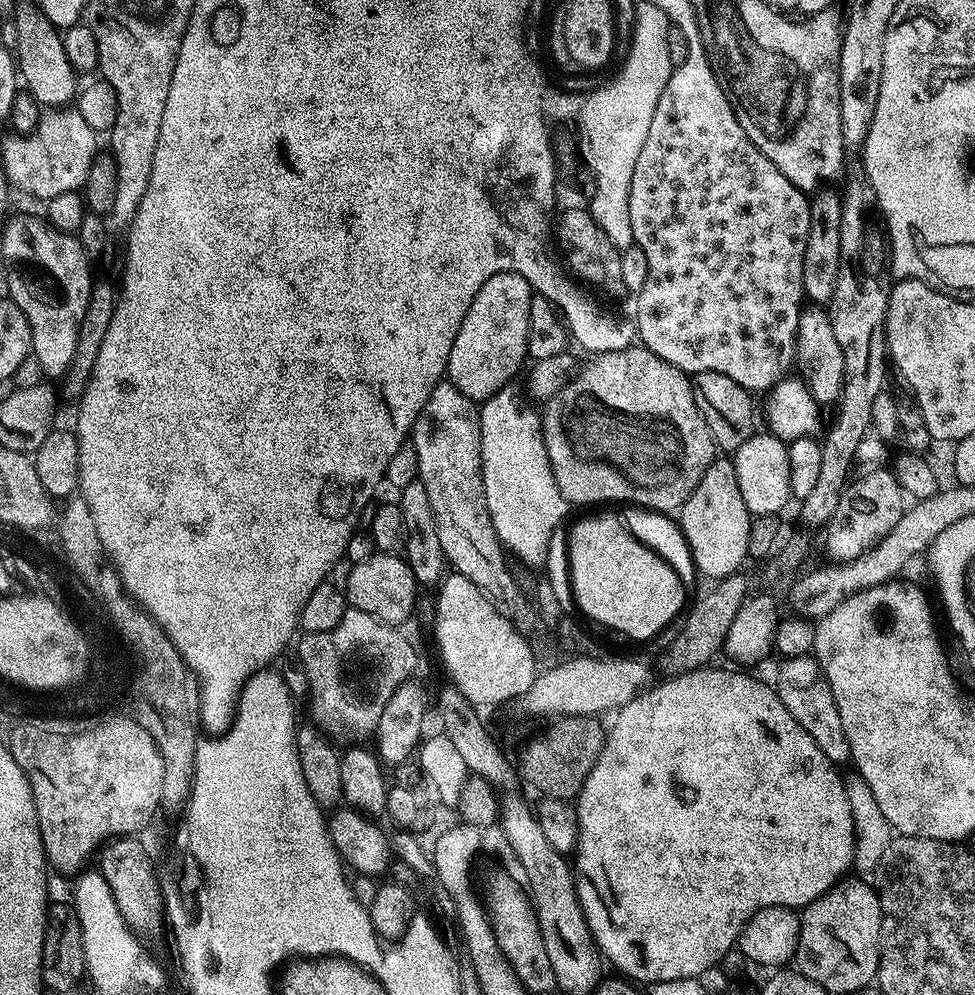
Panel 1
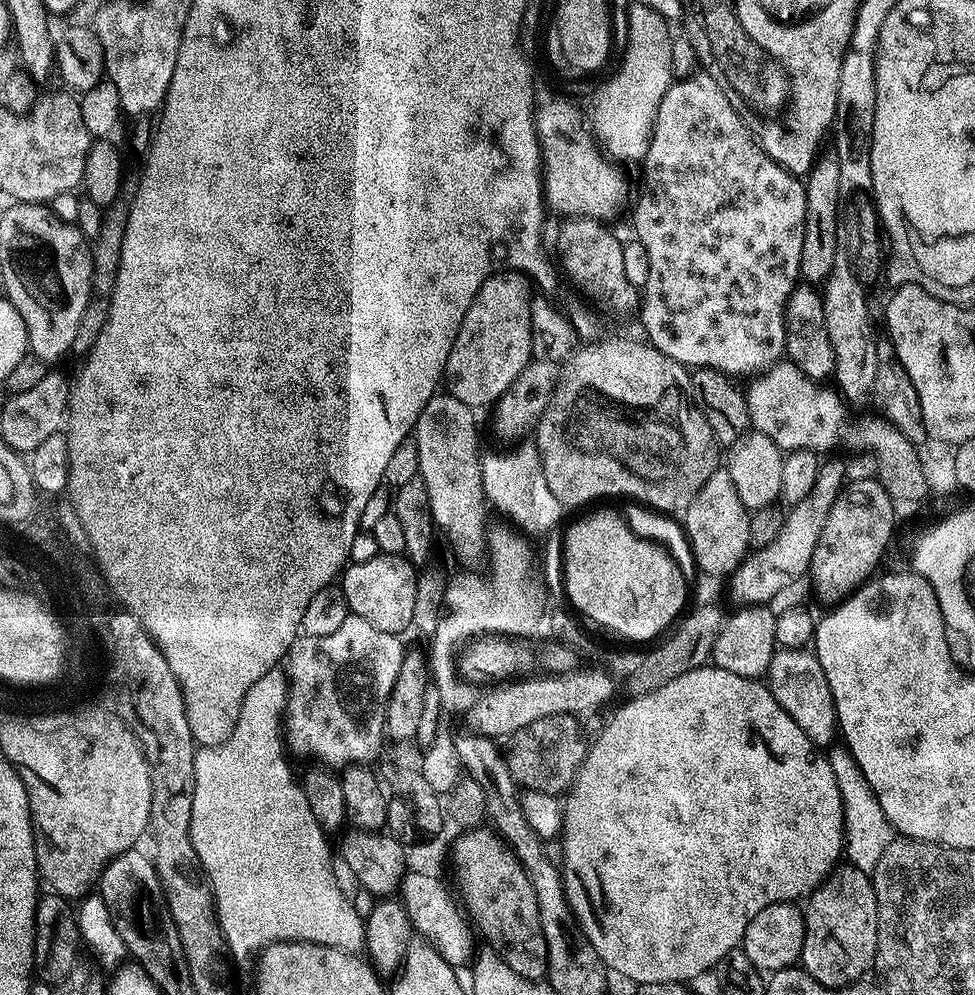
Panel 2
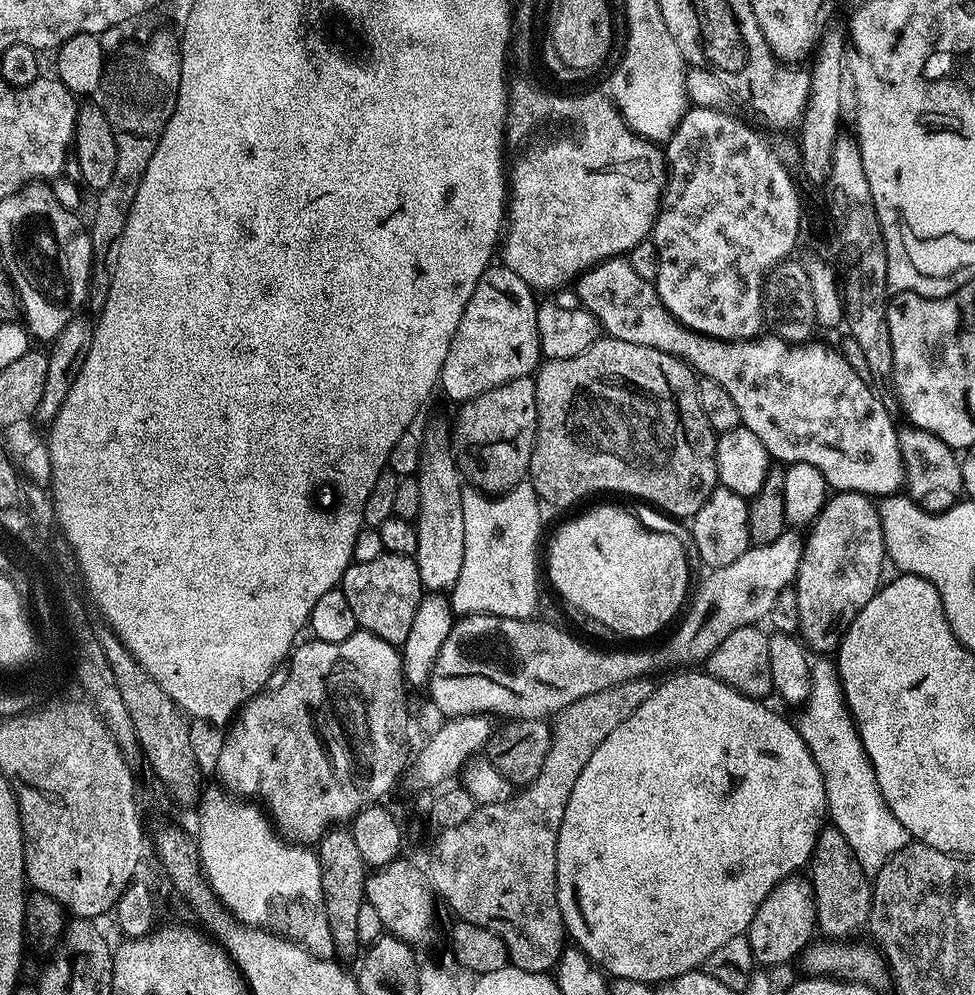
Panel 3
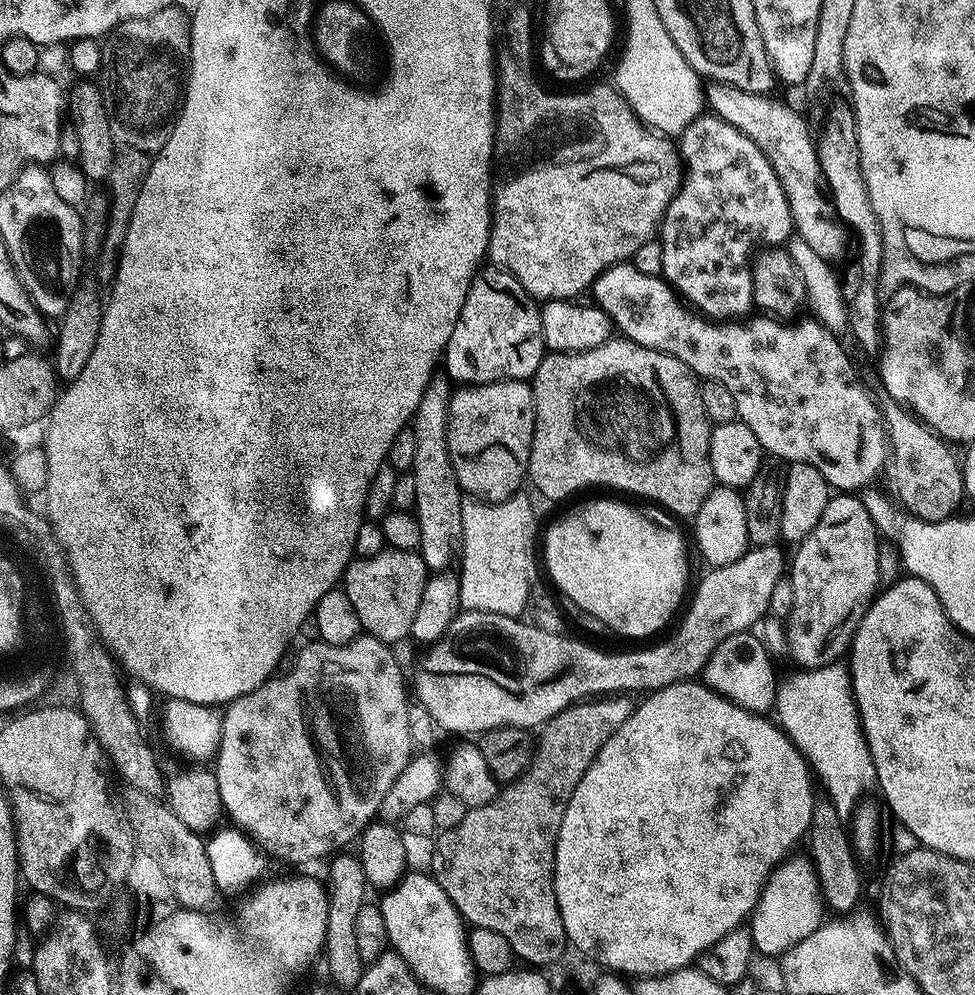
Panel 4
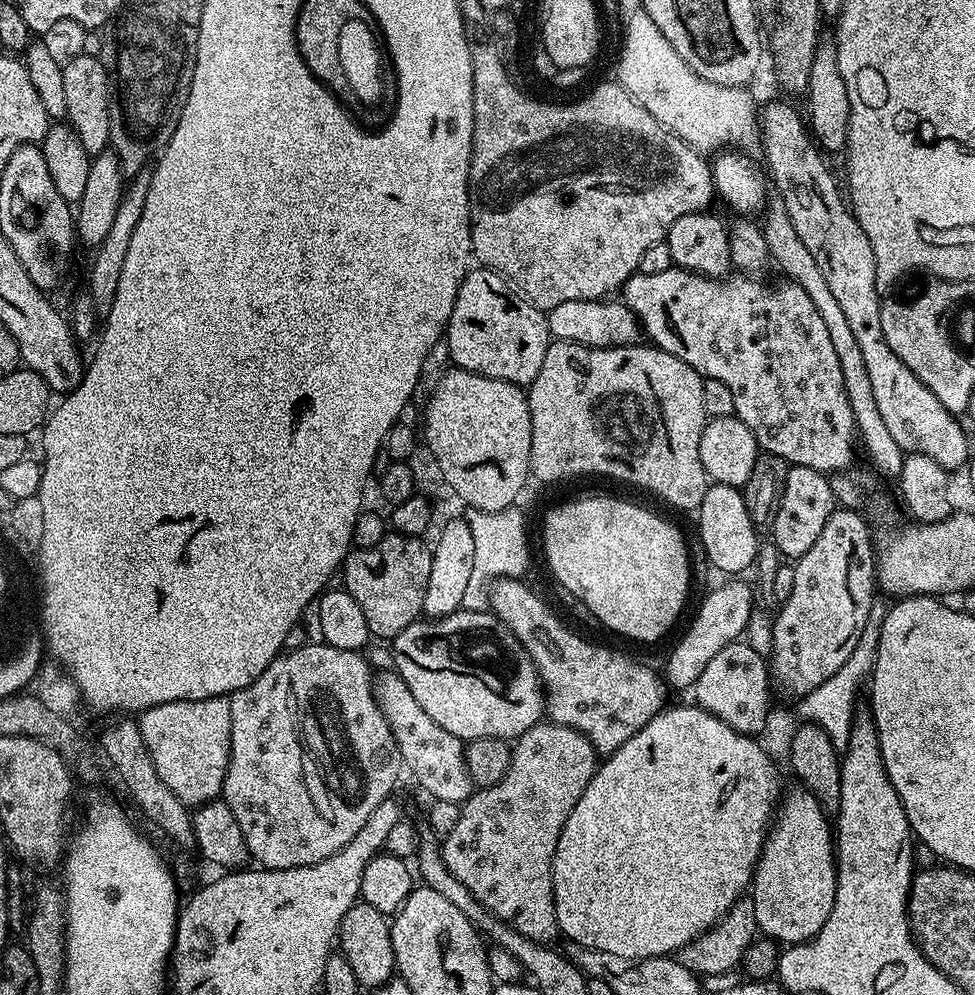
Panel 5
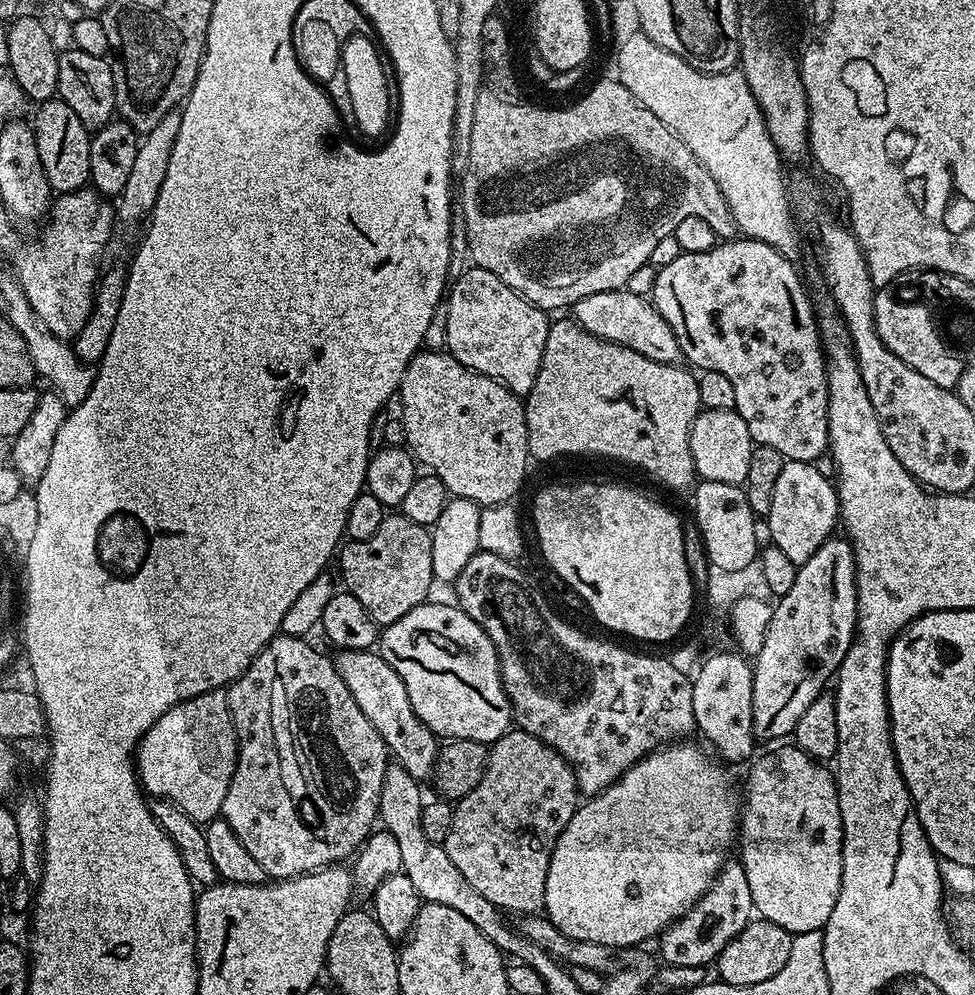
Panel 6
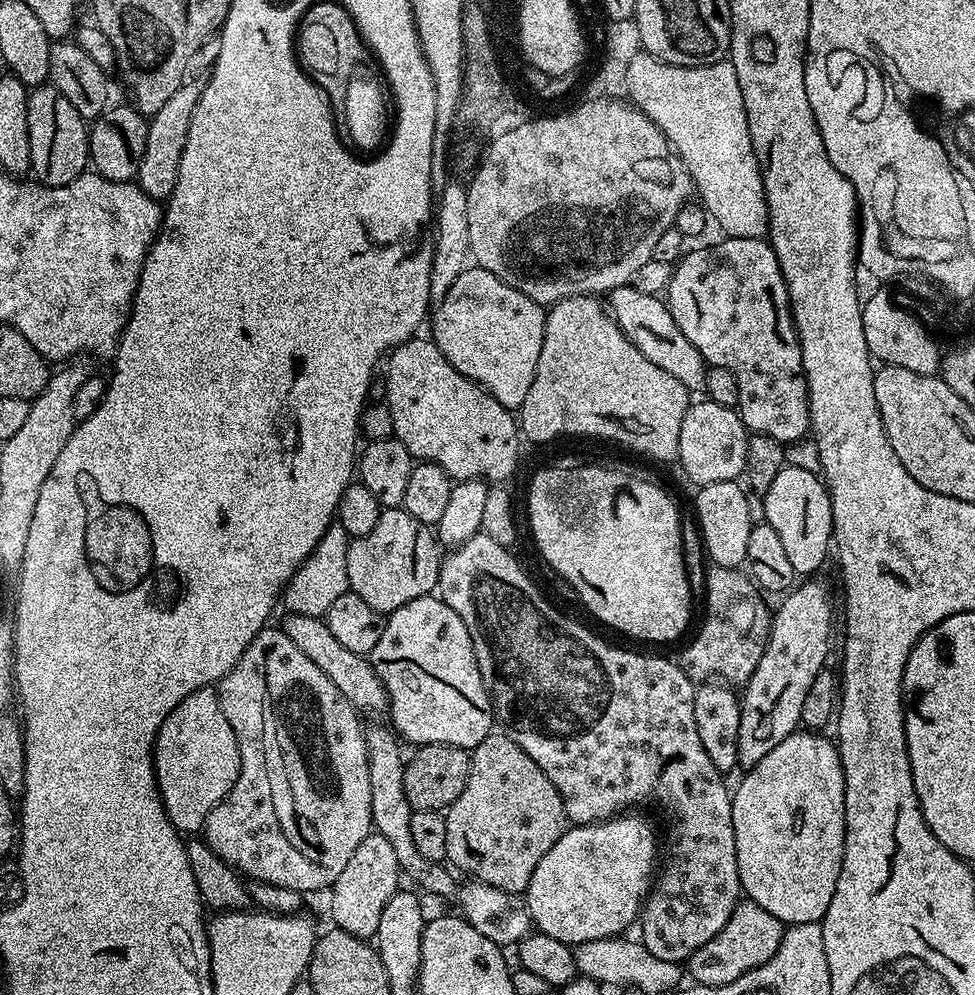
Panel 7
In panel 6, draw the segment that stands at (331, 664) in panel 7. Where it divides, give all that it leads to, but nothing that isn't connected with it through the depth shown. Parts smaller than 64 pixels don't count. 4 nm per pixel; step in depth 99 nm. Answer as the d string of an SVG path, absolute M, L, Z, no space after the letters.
M341 649L333 659L339 676L346 682L347 689L354 697L354 702L362 710L362 714L382 735L389 753L400 767L416 780L425 781L431 777L435 769L436 754L439 741L434 732L424 725L414 714L410 698L406 693L405 683L397 671L381 658L377 651L346 651Z

